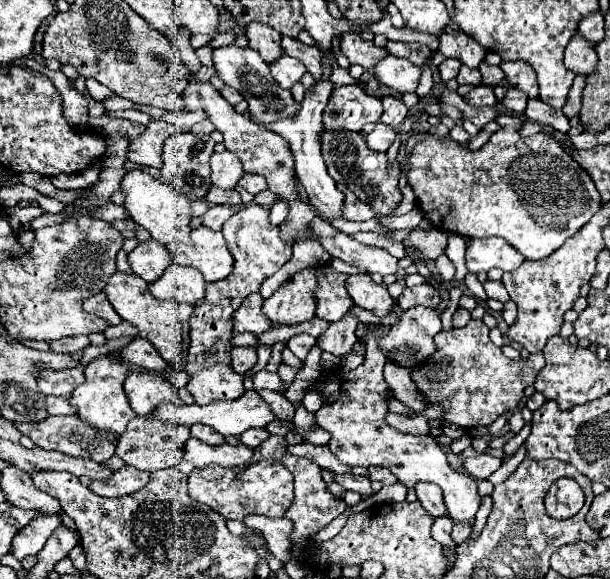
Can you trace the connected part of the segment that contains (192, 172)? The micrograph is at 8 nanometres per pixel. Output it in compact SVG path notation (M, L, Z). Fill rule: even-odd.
M175 133L167 137L163 145L163 167L161 175L167 185L185 193L189 199L203 199L211 189L211 167L209 159L213 155L215 141L207 135L193 135L193 133Z

